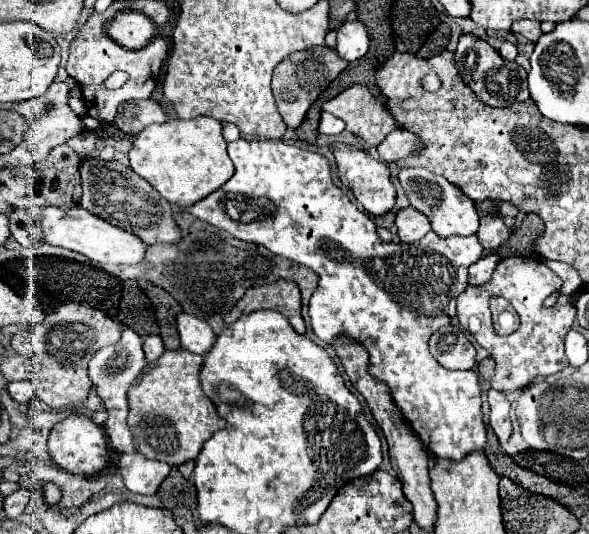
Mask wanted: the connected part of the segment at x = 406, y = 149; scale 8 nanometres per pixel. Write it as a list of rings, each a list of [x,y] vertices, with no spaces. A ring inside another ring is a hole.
[[[395,129],[377,147],[377,151],[381,155],[381,159],[385,159],[388,163],[393,163],[397,162],[397,159],[401,159],[401,157],[411,155],[415,147],[417,147],[417,139],[411,133],[403,131],[403,129]]]

